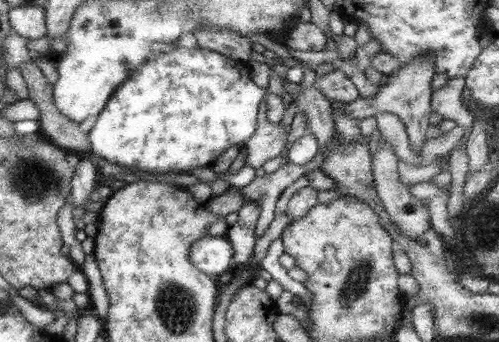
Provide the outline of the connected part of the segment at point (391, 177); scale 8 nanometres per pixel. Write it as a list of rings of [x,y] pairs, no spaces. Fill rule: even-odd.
[[[387,142],[384,147],[377,148],[372,159],[372,179],[375,183],[376,196],[387,216],[389,216],[389,220],[395,223],[395,228],[399,228],[399,234],[405,236],[405,238],[417,240],[419,236],[423,236],[423,233],[430,229],[428,211],[419,199],[415,199],[410,194],[407,186],[403,186],[402,183],[398,182],[397,162],[398,159]]]

